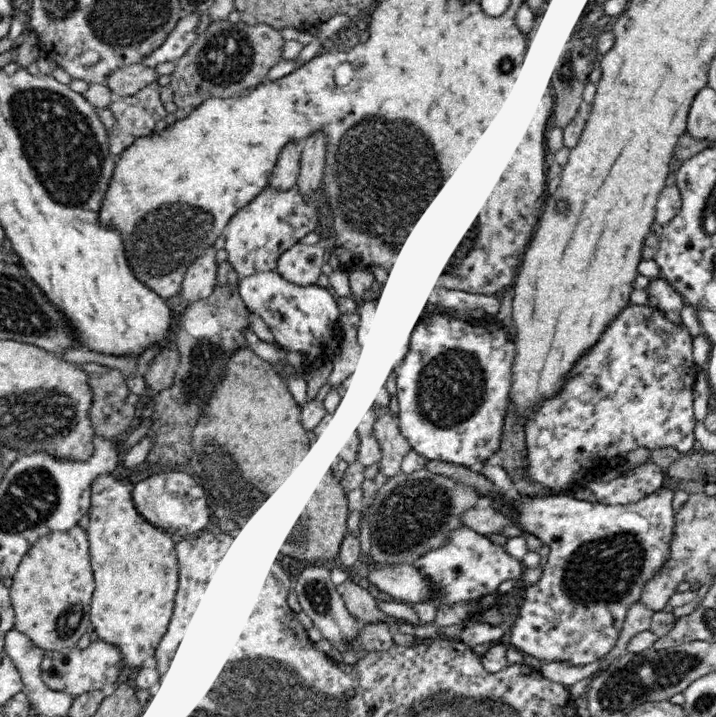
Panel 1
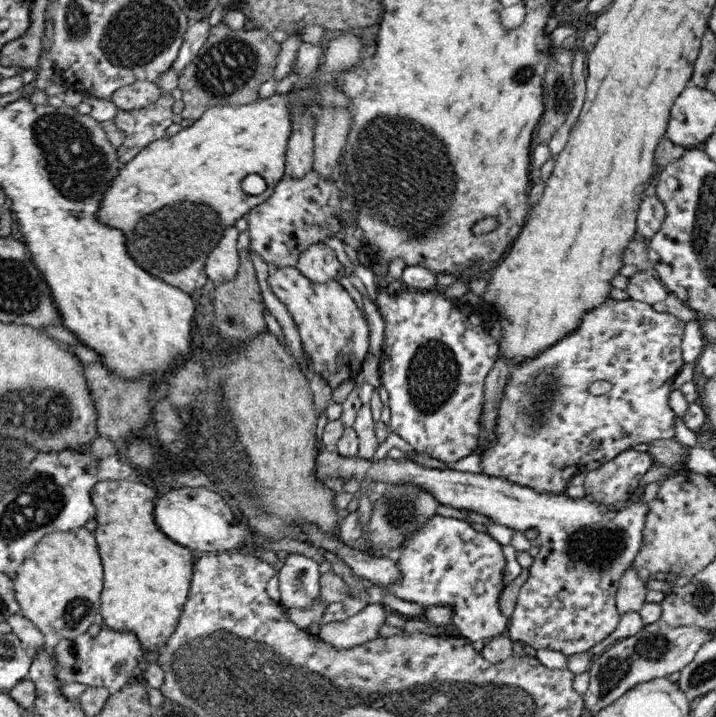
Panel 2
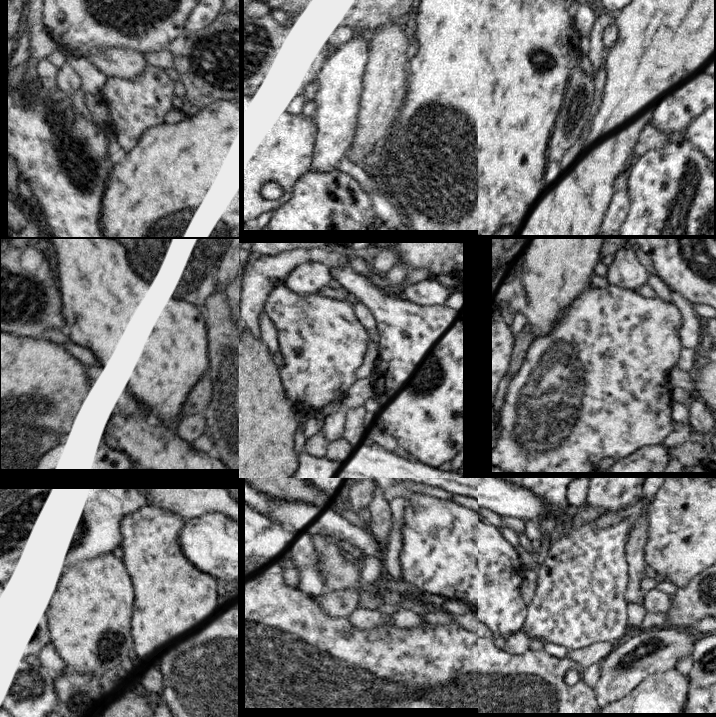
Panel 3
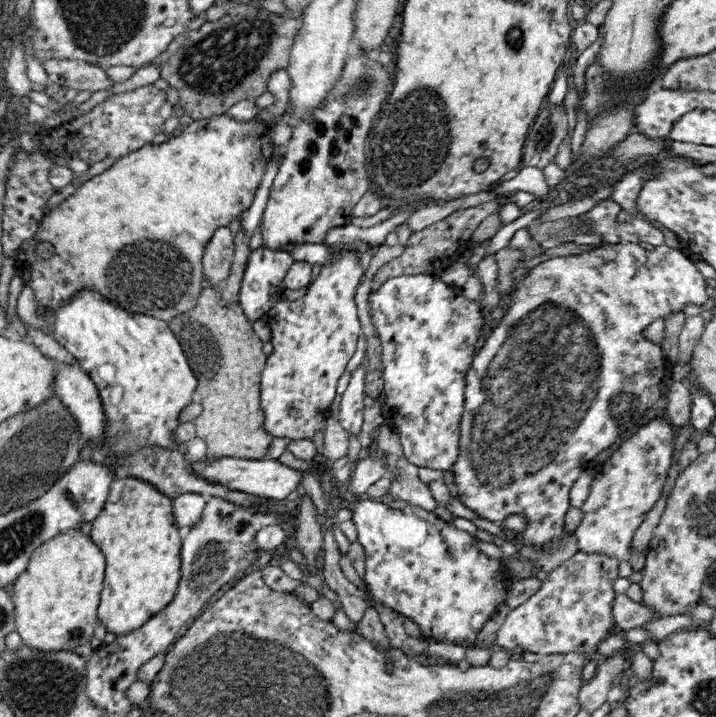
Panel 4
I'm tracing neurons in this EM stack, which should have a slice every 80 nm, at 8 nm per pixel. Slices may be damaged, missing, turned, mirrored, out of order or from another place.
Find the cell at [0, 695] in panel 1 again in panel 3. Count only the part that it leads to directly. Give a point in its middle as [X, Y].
[27, 692]

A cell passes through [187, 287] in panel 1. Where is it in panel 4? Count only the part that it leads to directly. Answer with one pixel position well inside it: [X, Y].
[216, 262]

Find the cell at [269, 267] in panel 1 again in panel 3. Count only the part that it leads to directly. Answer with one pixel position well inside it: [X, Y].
[326, 205]

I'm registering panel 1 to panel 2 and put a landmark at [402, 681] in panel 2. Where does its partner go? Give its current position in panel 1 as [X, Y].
[407, 685]

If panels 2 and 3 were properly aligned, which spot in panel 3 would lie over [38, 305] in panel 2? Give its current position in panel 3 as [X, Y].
[62, 322]

